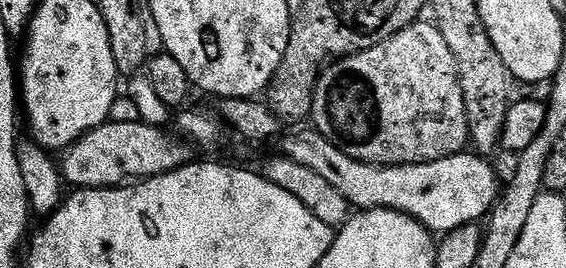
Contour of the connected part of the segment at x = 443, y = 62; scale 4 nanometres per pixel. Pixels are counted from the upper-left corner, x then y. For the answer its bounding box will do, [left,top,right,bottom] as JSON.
[311,20,470,166]

